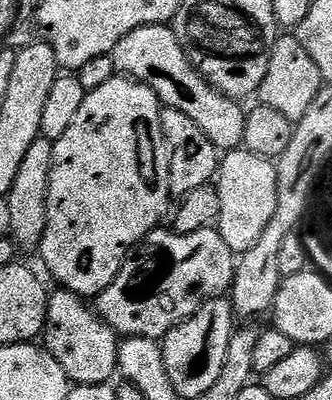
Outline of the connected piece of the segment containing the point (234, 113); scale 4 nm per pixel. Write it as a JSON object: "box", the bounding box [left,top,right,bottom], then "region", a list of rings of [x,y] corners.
{"box":[112,24,247,150],"region":[[[143,24],[142,27],[127,32],[125,38],[119,40],[118,45],[113,48],[112,55],[115,69],[121,75],[148,86],[165,107],[180,110],[180,114],[188,114],[188,118],[192,118],[192,122],[196,122],[196,126],[200,126],[200,130],[208,134],[210,141],[219,150],[242,147],[247,109],[239,101],[217,92],[194,69],[192,62],[186,57],[186,49],[176,38],[173,27]]]}

